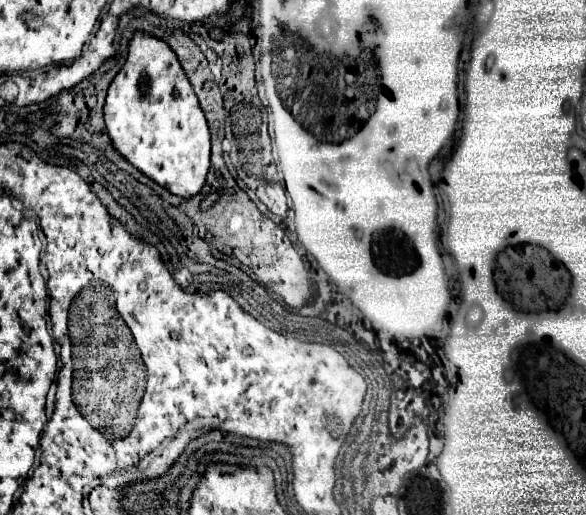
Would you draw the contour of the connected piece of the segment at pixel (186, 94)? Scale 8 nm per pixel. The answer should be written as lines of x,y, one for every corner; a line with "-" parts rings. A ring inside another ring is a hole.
137,30
133,34
133,38
129,40
129,48
127,48
127,60
107,90
105,124
107,124
107,132
109,132
111,142
117,148
117,152
123,158
127,158
135,168
139,168
145,176
155,180
159,186
167,188
171,194
181,196
181,198
191,198
193,194
197,194
203,188
205,176
209,170
209,150
211,150
207,120
199,108
197,96
179,64
175,52
169,48
169,44
165,40
159,40
141,30
-
143,76
149,78
147,94
141,94
141,90
139,90
139,78
143,78

